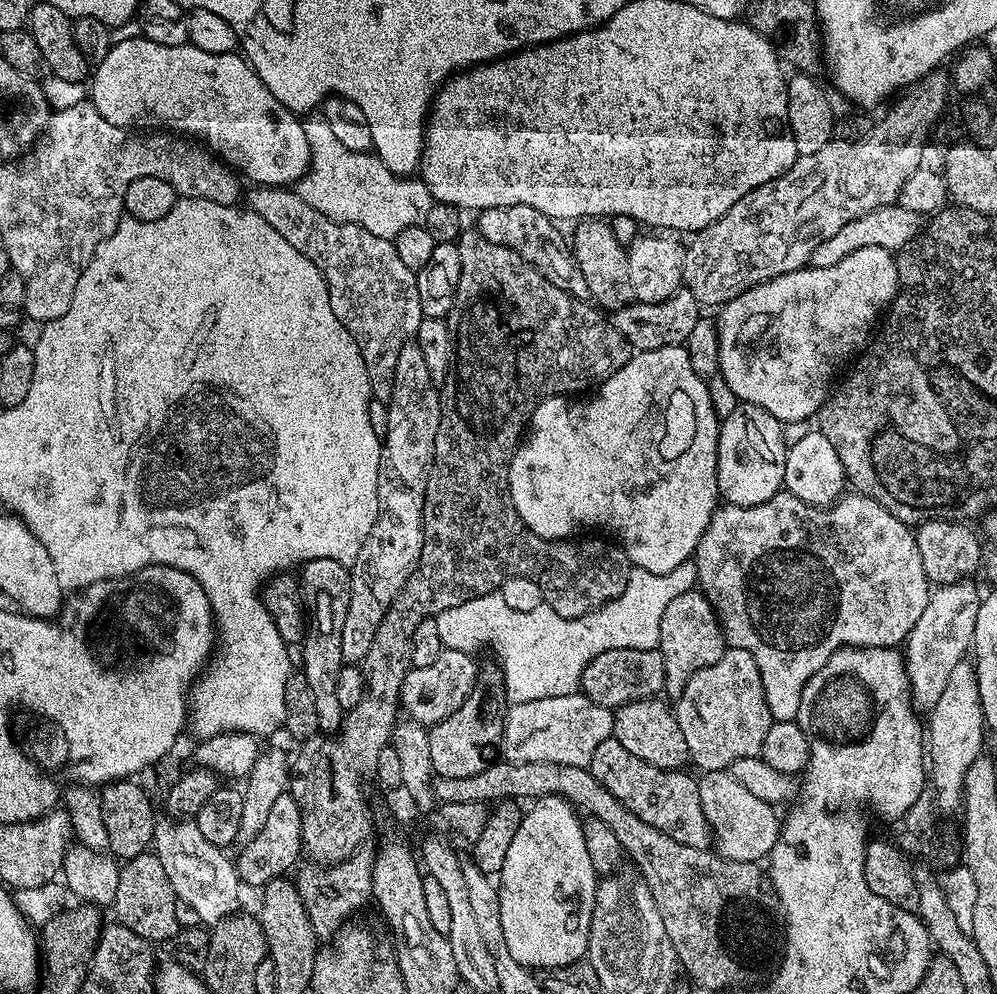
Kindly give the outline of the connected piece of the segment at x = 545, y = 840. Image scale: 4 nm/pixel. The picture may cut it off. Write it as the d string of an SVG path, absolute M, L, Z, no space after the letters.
M542 796L529 808L532 809L524 812L522 826L518 826L518 834L514 834L514 842L510 842L506 862L498 874L502 938L506 938L514 962L524 968L561 968L587 957L598 877L586 851L584 826L576 809L560 796Z

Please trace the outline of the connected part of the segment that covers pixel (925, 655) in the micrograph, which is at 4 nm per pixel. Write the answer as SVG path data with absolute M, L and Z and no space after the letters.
M972 582L941 584L929 595L926 610L922 610L922 618L914 622L914 630L910 630L902 648L908 686L917 709L931 710L935 706L946 689L954 666L969 655L974 644L974 626L981 599L981 593L976 593Z

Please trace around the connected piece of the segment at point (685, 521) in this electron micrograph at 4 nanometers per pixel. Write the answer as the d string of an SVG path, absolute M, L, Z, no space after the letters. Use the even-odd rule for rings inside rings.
M662 346L658 349L658 388L638 388L638 390L622 390L620 394L616 394L616 390L608 390L608 394L594 394L591 397L591 401L584 400L588 398L569 398L568 396L551 396L546 398L542 403L534 410L531 420L528 422L526 429L526 438L521 439L520 446L517 448L515 454L512 456L512 461L508 467L508 489L512 495L512 501L514 502L514 510L518 510L518 518L522 518L522 522L531 530L534 534L538 534L543 540L567 540L575 537L577 534L584 534L587 528L605 528L606 531L618 536L617 541L627 554L627 558L633 564L633 567L638 567L642 570L650 570L650 574L666 574L670 570L676 569L678 566L685 563L685 561L691 559L695 555L698 542L702 538L702 534L705 533L706 526L709 525L710 518L716 511L719 502L720 495L717 490L717 440L720 437L720 417L717 415L713 408L713 402L710 401L710 394L708 384L701 378L694 370L694 366L690 364L690 354L687 347L684 346ZM614 396L622 396L622 402L614 402L614 400L608 400L608 398L614 398Z

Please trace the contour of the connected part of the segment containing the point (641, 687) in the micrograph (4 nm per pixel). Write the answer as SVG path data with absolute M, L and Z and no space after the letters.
M615 648L606 650L606 654L598 654L598 658L594 658L590 666L586 666L580 686L583 695L591 698L598 706L615 710L630 702L659 697L664 692L665 682L666 666L657 649Z

